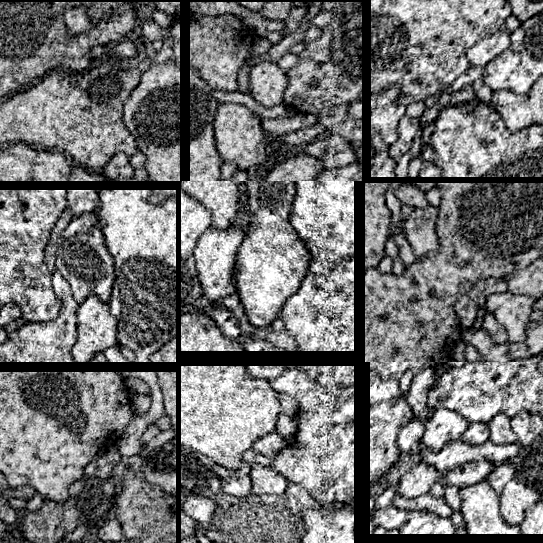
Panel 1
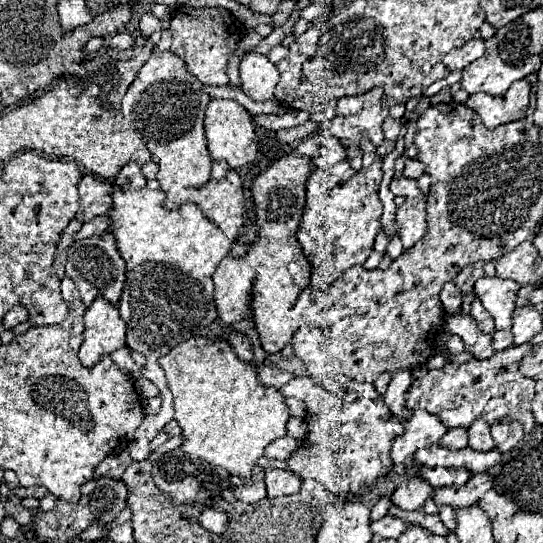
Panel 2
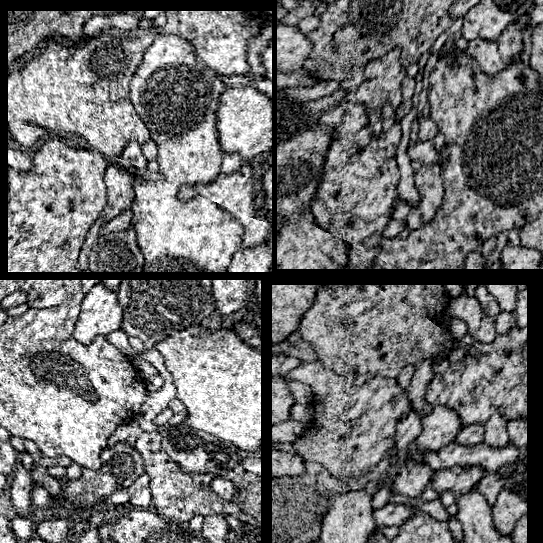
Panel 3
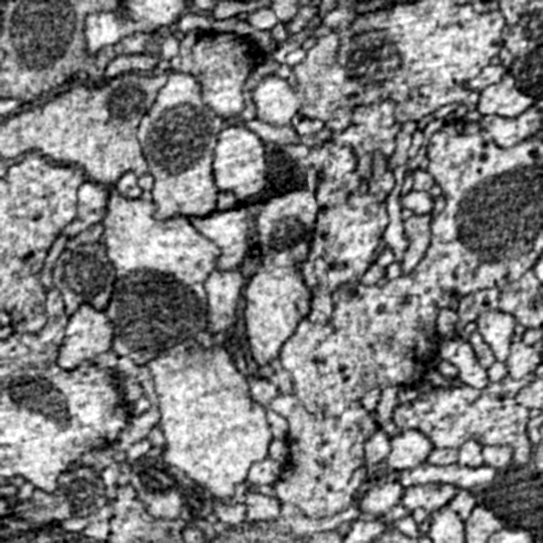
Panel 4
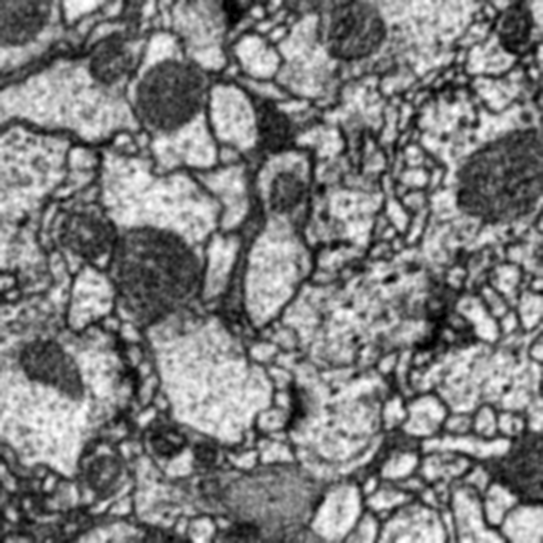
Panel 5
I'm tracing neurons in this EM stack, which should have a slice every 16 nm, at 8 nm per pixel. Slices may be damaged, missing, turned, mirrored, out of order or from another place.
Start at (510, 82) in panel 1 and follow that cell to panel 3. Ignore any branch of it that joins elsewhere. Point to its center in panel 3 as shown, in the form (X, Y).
(486, 20)

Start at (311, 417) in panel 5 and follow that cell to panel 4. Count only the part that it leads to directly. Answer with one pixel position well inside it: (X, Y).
(323, 474)

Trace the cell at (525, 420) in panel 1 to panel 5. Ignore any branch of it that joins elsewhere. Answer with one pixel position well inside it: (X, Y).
(510, 426)

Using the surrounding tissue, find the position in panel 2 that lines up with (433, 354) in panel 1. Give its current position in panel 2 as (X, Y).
(416, 346)

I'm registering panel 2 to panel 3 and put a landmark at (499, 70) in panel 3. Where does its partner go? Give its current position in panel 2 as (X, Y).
(501, 123)

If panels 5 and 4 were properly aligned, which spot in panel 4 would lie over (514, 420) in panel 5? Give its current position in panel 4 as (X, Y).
(499, 453)

